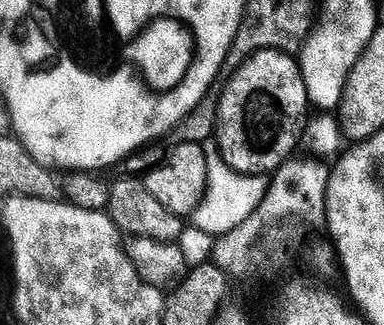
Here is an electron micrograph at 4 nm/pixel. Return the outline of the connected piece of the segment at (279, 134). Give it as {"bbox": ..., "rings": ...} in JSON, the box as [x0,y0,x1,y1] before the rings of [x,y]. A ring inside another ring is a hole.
{"bbox":[216,51,312,176],"rings":[[[284,51],[256,53],[234,74],[228,89],[222,94],[222,104],[218,110],[216,138],[224,161],[236,173],[273,176],[292,159],[298,142],[302,137],[304,139],[304,132],[307,130],[308,120],[311,118],[310,111],[312,112],[312,104],[308,97],[308,89],[304,83],[299,60]]]}

